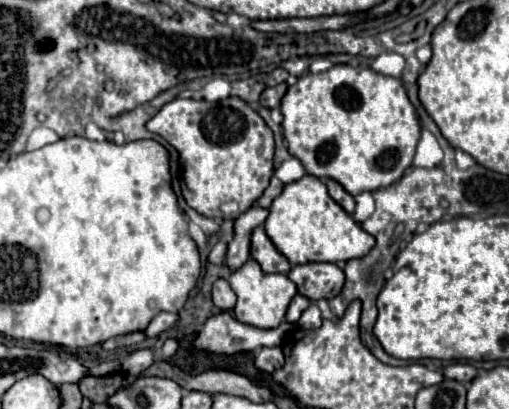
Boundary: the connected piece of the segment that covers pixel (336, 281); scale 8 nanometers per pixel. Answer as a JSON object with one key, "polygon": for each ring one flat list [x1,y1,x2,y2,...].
{"polygon":[[308,262,302,266,292,266,288,278,296,284,298,294,318,300,334,298,344,286,344,272,330,262]]}

